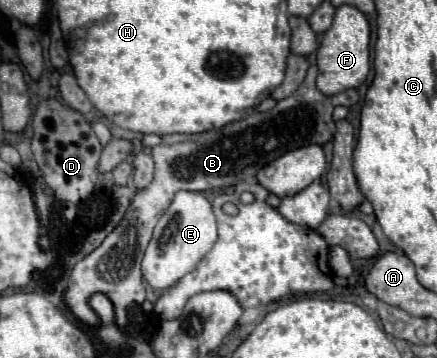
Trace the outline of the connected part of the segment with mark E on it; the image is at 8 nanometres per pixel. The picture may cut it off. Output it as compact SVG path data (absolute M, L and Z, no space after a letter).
M178 191L172 205L160 217L148 249L142 259L144 279L154 289L168 289L178 283L188 271L196 267L200 257L204 257L216 243L216 217L212 203L198 191Z

